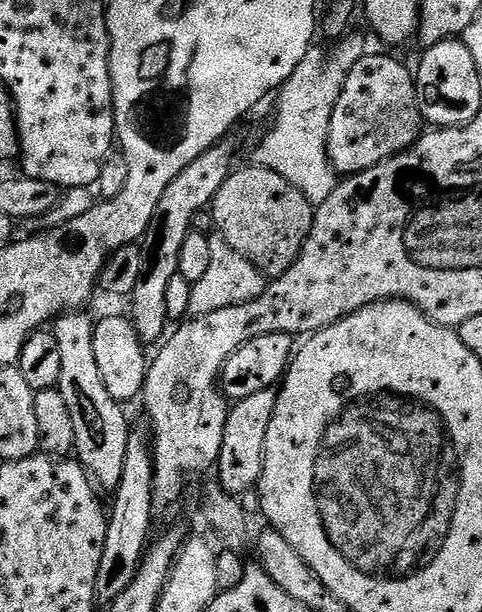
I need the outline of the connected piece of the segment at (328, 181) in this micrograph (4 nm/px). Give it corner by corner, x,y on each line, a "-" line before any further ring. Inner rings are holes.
356,31
344,34
332,44
326,53
310,51
285,80
275,97
277,114
273,117
273,126
258,143
252,161
254,166
283,175
283,179
299,187
315,207
327,203
327,199
331,199
331,191
335,191
339,184
339,174
329,162
327,151
331,115
335,111
335,103
339,103
339,95
351,67
367,55
365,37

